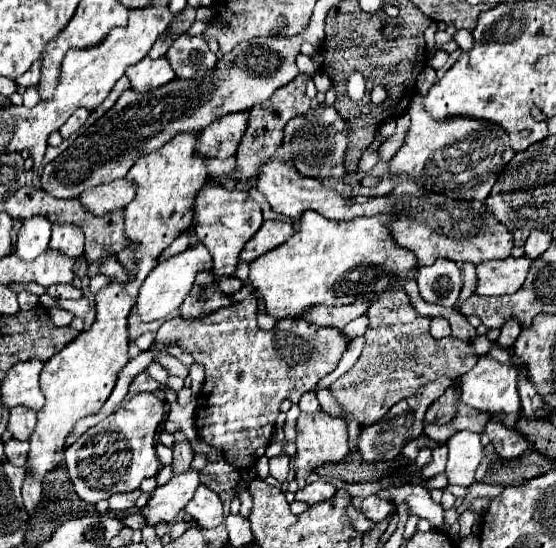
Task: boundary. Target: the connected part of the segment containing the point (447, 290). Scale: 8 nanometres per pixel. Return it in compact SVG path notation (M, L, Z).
M438 259L430 267L418 267L420 295L428 303L454 309L462 291L462 271L450 259Z

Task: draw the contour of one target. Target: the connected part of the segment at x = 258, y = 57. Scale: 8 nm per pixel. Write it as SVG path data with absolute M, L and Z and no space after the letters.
M304 35L256 37L238 43L230 53L222 55L216 69L198 83L172 79L148 93L124 91L104 117L78 135L62 155L44 167L42 189L58 199L76 199L86 189L126 177L136 159L166 145L174 135L200 133L224 115L248 111L266 101L276 89L288 85L296 77L296 55L300 53L302 41Z

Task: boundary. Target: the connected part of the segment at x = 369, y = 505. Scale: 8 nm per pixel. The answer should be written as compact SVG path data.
M376 495L366 497L364 503L362 503L362 509L364 509L364 515L374 523L380 523L380 521L384 521L384 519L388 519L388 517L392 517L396 513L396 505L394 503L382 501Z

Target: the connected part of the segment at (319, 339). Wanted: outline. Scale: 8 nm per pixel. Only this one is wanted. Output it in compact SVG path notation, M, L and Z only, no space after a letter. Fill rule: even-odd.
M248 295L244 301L232 303L230 307L222 307L212 315L200 319L184 319L178 316L164 322L158 329L153 344L167 342L184 347L194 355L196 363L202 363L206 367L204 387L198 395L198 407L202 407L202 419L198 421L198 437L210 443L212 447L218 447L224 453L224 459L238 471L254 467L254 463L264 455L274 435L280 403L284 399L298 403L306 391L314 389L314 385L322 377L326 377L338 367L344 351L350 345L350 339L344 337L342 329L320 327L298 317L282 319L272 331L262 331L256 323L254 295Z

